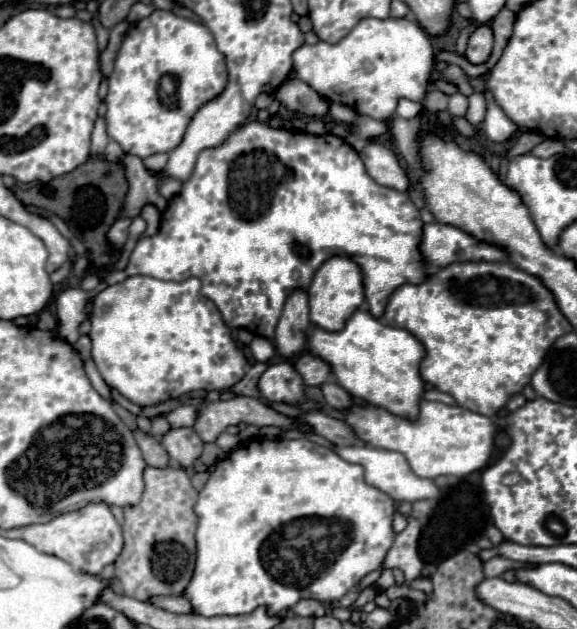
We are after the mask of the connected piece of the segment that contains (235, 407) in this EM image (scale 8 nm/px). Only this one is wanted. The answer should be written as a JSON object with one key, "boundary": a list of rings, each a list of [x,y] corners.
{"boundary":[[[235,397],[229,401],[213,401],[201,405],[193,429],[205,443],[209,443],[215,441],[219,433],[225,431],[225,427],[239,423],[247,423],[255,427],[275,425],[285,429],[285,415],[277,413],[275,409],[271,411],[271,407],[265,405],[261,399]]]}

